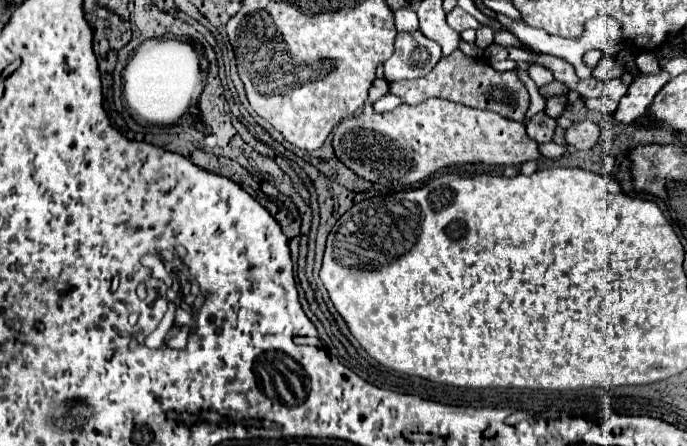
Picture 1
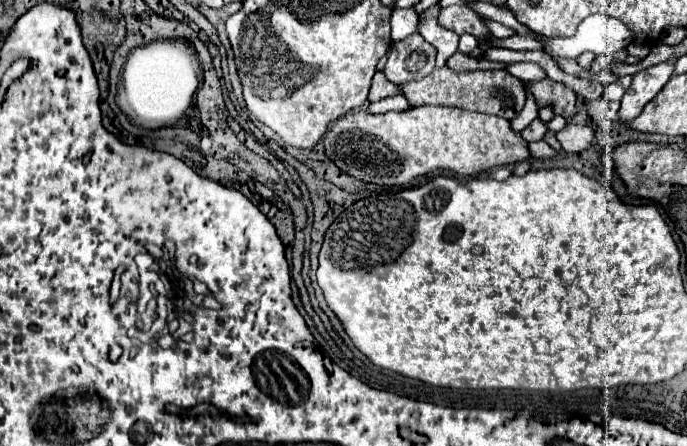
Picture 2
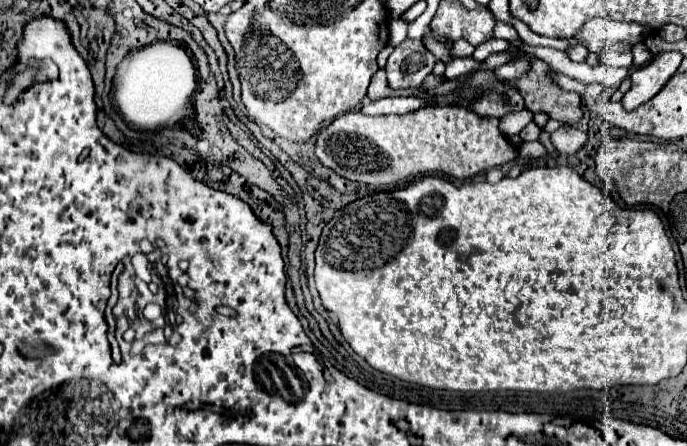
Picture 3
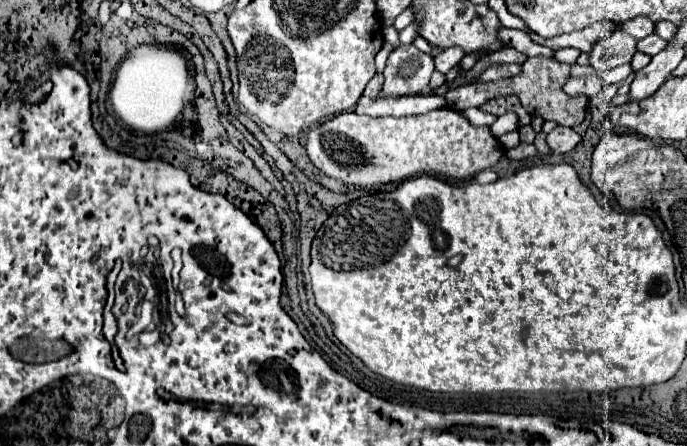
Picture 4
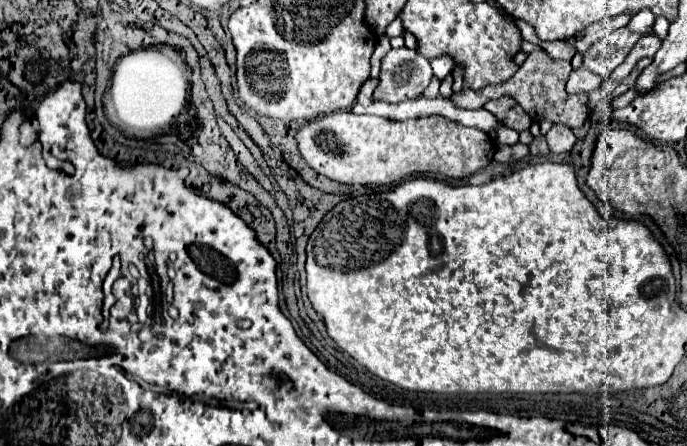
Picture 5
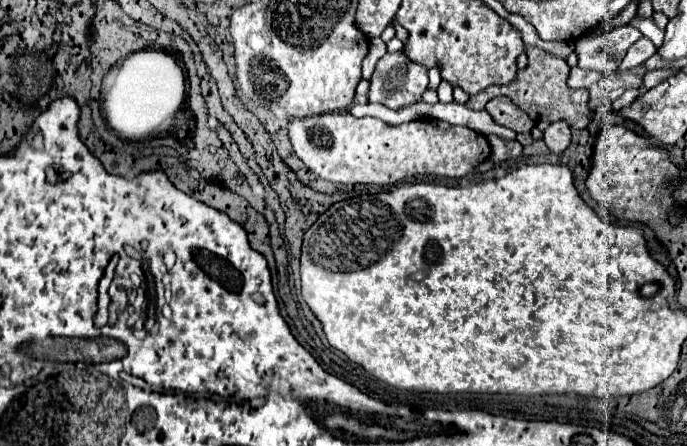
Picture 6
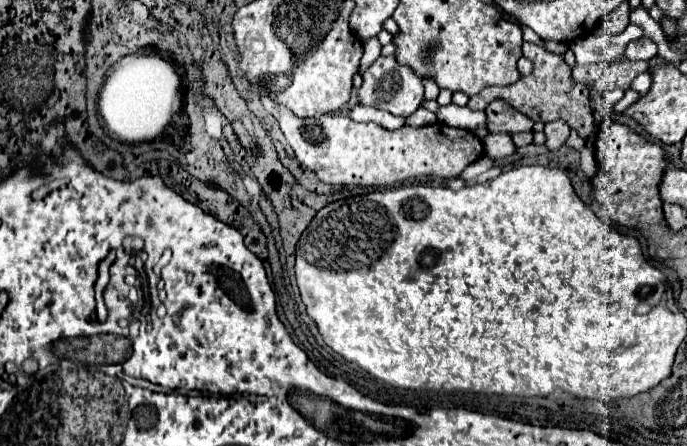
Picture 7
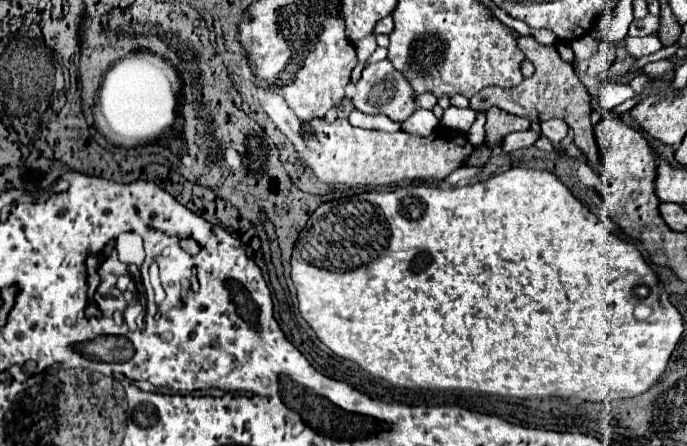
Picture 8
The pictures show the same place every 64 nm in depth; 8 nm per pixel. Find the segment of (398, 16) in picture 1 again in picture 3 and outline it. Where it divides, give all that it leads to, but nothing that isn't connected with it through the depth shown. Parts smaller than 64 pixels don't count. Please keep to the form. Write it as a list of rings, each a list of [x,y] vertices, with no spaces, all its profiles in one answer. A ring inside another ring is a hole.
[[[402,18],[390,20],[390,28],[388,28],[388,44],[390,44],[390,46],[398,46],[398,44],[406,38],[406,30],[408,30],[408,22],[404,22]]]

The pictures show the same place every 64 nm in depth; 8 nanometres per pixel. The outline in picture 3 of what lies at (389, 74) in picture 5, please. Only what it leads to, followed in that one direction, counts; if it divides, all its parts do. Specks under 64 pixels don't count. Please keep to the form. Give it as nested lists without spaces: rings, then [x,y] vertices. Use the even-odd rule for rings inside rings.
[[[404,40],[388,58],[386,76],[392,90],[420,88],[432,72],[436,58],[422,46],[420,40]]]

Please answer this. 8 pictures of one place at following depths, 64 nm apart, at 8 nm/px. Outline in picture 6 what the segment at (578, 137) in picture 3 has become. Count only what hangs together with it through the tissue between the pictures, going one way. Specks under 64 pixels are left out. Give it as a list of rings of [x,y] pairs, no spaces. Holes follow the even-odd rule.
[[[552,122],[546,130],[544,130],[544,142],[548,146],[550,152],[560,154],[568,148],[570,144],[570,128],[566,122]]]

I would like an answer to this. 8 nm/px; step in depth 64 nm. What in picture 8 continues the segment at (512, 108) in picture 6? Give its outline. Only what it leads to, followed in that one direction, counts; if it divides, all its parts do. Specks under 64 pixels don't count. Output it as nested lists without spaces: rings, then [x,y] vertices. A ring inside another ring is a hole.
[[[496,108],[486,110],[486,118],[486,144],[490,144],[490,148],[494,148],[494,144],[500,144],[506,134],[530,128],[530,122],[526,118],[512,116]]]

